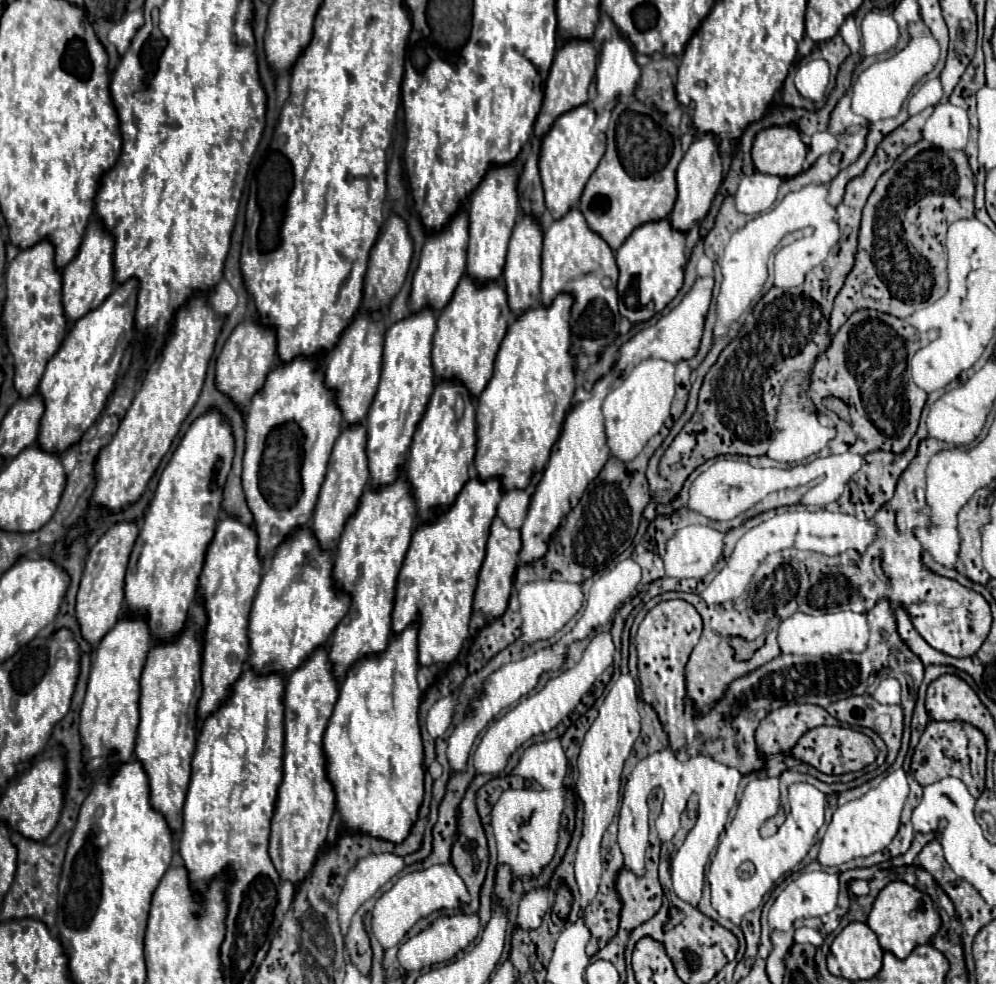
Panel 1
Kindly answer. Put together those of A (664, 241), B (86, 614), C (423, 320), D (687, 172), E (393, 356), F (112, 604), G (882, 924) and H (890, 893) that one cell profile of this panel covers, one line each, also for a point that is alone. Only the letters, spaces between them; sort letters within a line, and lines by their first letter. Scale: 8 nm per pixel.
A
B F
C E
D
G H

